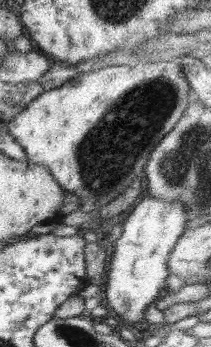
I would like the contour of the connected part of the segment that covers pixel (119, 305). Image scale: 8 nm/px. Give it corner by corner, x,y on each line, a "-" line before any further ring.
146,195
123,222
121,236
116,246
111,246
114,250
107,272
108,280
103,286
105,289
101,289
107,298
107,308
115,311
121,324
130,326
144,321
147,307
157,301
161,290
167,288
166,279
170,274
167,262
177,240
186,231
188,217
183,203

